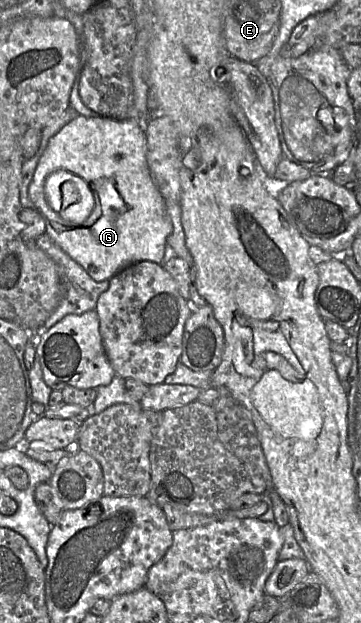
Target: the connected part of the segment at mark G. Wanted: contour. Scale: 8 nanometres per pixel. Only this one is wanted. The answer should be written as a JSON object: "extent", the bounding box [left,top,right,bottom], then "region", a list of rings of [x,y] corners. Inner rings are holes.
{"extent":[29,118,172,282],"region":[[[74,118],[50,138],[29,185],[29,199],[45,219],[45,233],[96,282],[110,280],[136,262],[163,262],[172,225],[148,167],[146,123],[143,119]],[[57,171],[77,175],[92,190],[94,207],[80,224],[61,218],[46,200],[46,179]]]}

